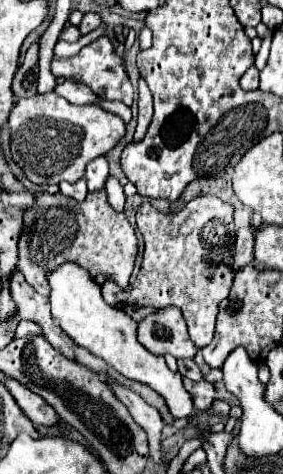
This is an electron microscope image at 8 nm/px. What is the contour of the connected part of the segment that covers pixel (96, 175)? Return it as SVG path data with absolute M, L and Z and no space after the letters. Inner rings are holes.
M97 157L95 161L91 161L87 165L87 185L89 185L89 191L105 189L107 179L109 179L109 165L107 165L105 157Z

